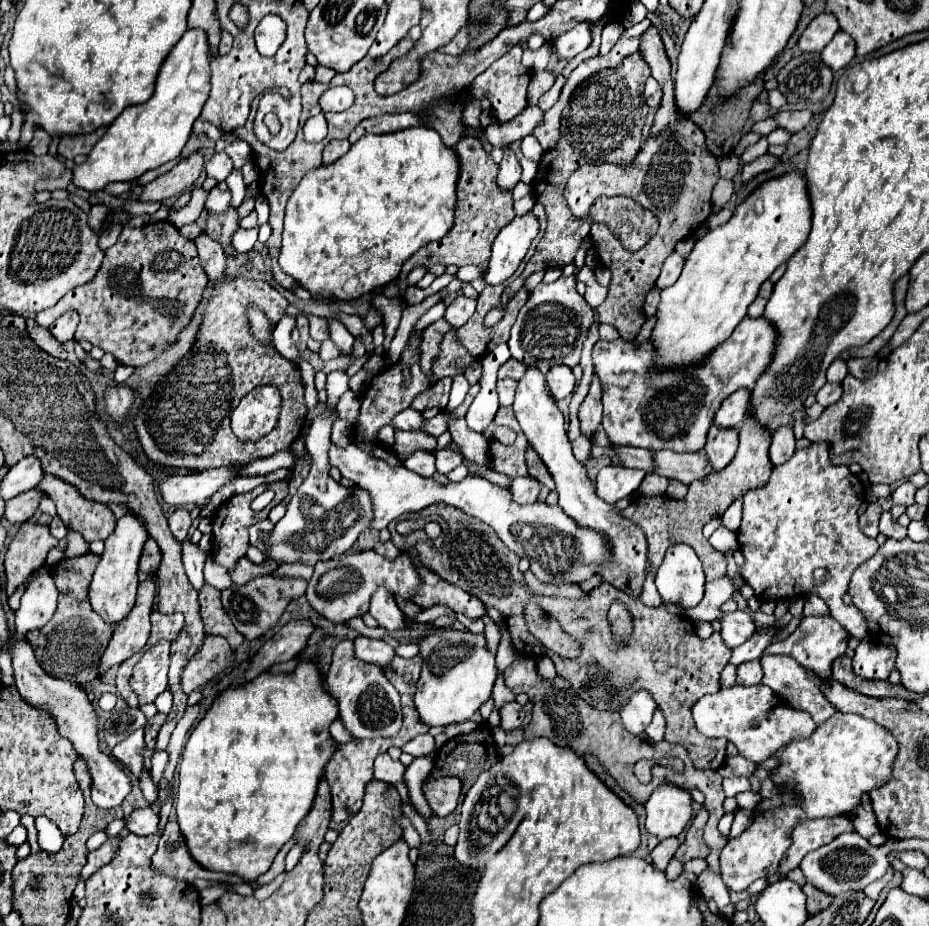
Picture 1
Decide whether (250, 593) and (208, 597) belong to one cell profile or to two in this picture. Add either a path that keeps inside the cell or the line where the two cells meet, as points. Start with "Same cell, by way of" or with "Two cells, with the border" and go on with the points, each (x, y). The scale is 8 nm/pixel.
Two cells, with the border (221, 592), (220, 599), (228, 617), (232, 619), (232, 623), (234, 623), (236, 629), (245, 639)

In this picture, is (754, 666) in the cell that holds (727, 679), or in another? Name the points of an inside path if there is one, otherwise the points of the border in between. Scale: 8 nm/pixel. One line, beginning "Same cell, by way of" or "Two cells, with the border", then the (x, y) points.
Two cells, with the border (737, 668), (737, 684)

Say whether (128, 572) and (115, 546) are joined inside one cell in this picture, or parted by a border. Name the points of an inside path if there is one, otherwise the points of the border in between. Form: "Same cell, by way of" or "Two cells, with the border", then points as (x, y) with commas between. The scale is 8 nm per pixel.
Same cell, by way of (122, 562)

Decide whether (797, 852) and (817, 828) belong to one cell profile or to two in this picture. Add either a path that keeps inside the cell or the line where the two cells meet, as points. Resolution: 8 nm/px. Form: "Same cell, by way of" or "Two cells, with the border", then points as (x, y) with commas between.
Same cell, by way of (804, 839)

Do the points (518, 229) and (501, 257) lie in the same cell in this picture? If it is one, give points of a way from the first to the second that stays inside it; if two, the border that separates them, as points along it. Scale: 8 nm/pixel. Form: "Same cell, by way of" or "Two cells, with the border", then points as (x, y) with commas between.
Same cell, by way of (504, 247)

